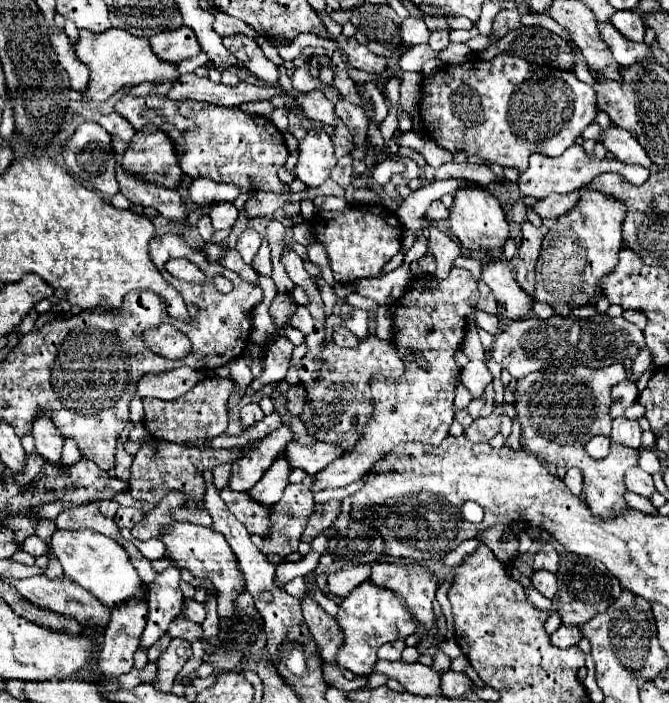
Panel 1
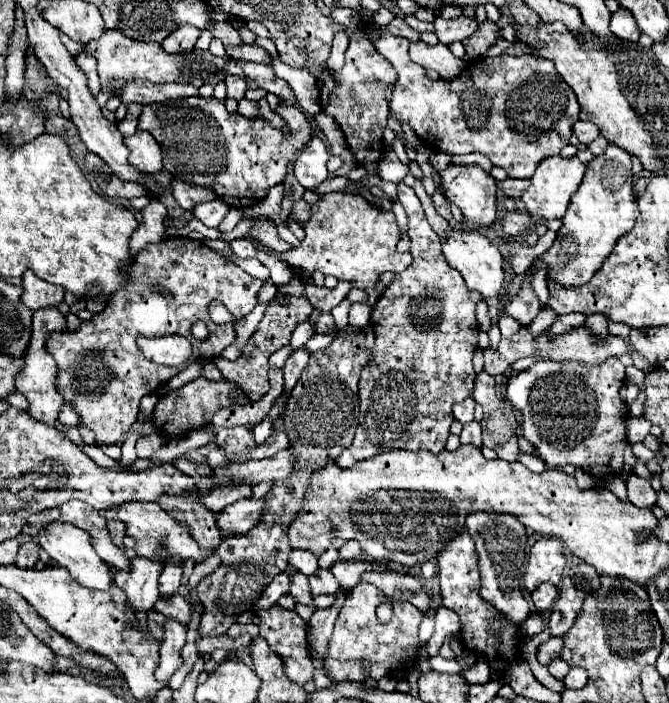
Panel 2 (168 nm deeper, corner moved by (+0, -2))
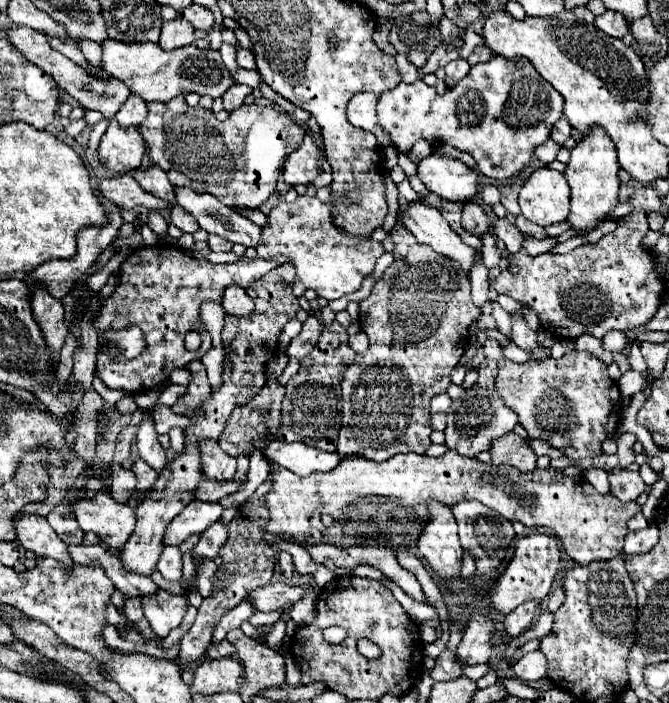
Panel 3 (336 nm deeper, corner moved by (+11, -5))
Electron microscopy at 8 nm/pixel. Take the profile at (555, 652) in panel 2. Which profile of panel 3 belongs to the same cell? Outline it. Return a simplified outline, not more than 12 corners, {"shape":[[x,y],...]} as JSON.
{"shape":[[540,650],[524,654],[512,672],[522,680],[542,680],[546,660]]}

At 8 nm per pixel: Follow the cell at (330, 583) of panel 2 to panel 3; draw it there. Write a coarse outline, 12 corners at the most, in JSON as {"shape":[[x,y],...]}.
{"shape":[[266,584],[246,596],[260,612],[284,610],[304,596],[304,588]]}

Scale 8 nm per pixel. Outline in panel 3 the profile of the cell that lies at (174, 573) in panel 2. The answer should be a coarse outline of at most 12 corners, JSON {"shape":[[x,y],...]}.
{"shape":[[164,548],[158,572],[170,582],[182,578],[182,552]]}

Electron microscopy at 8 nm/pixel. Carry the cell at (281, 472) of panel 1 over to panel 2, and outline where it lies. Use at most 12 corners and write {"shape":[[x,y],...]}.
{"shape":[[239,499],[217,515],[221,531],[247,533],[263,499]]}

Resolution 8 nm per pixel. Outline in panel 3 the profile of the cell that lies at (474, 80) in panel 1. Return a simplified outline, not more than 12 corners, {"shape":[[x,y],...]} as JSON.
{"shape":[[492,56],[444,96],[380,96],[394,146],[450,144],[514,180],[562,96],[520,56]]}

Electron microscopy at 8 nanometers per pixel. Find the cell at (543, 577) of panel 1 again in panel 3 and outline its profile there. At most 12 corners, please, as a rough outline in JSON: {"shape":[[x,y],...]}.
{"shape":[[526,602],[504,616],[512,638],[532,624],[538,602]]}

